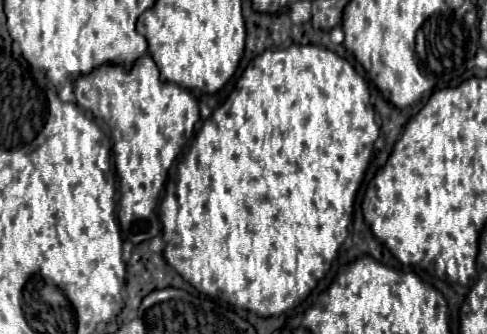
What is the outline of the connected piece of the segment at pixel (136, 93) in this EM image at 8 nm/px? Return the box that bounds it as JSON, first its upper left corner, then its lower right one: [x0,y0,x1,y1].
[74,55,200,245]

